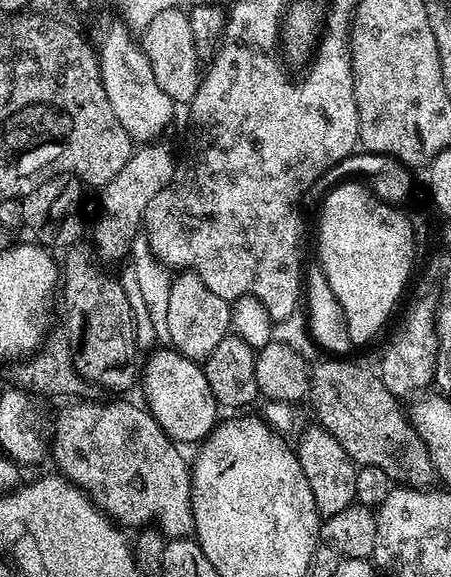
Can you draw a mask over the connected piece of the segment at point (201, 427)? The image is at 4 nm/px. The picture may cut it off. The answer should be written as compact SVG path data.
M165 348L165 350L153 349L148 355L148 363L142 366L142 386L144 382L144 398L147 409L160 421L160 426L168 434L169 438L177 444L193 442L199 444L211 434L212 429L218 425L216 410L218 403L214 392L210 390L210 383L206 380L206 372L201 363L193 358L182 356L177 350Z

